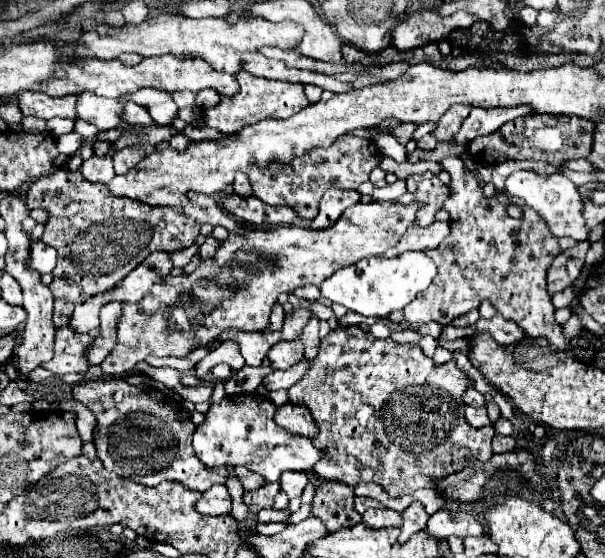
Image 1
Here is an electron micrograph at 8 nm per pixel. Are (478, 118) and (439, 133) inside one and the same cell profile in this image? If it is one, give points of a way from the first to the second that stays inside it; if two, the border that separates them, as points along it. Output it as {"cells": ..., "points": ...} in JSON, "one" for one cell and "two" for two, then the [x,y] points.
{"cells":"two","points":[[438,141],[450,142],[459,131],[463,120],[467,118],[469,111]]}

